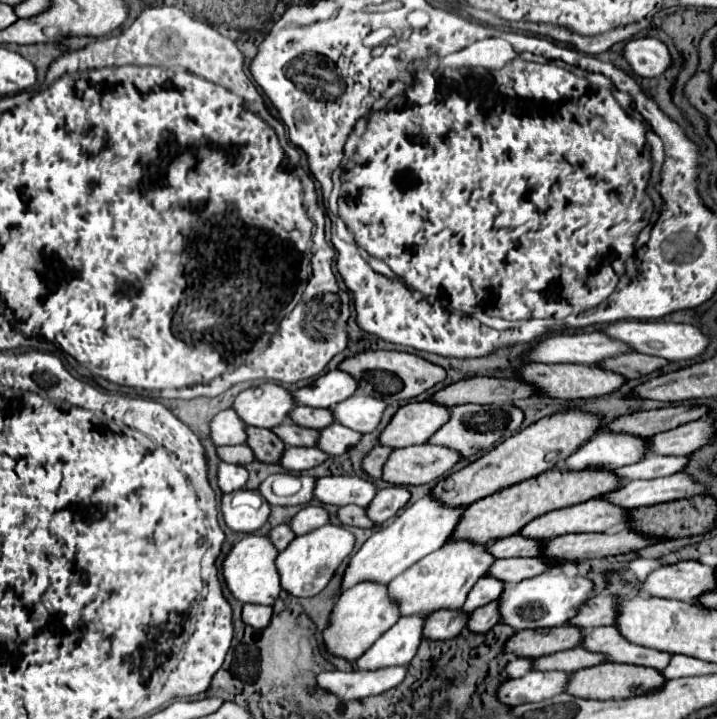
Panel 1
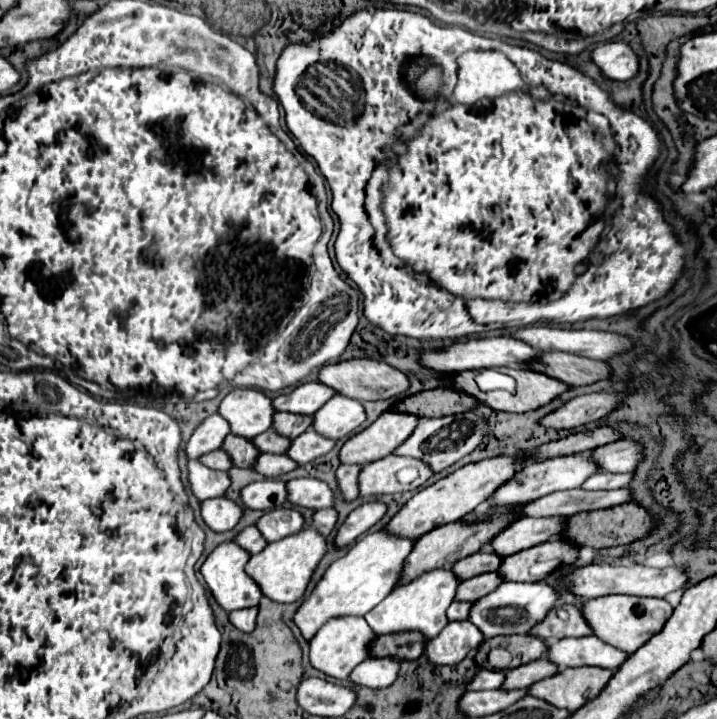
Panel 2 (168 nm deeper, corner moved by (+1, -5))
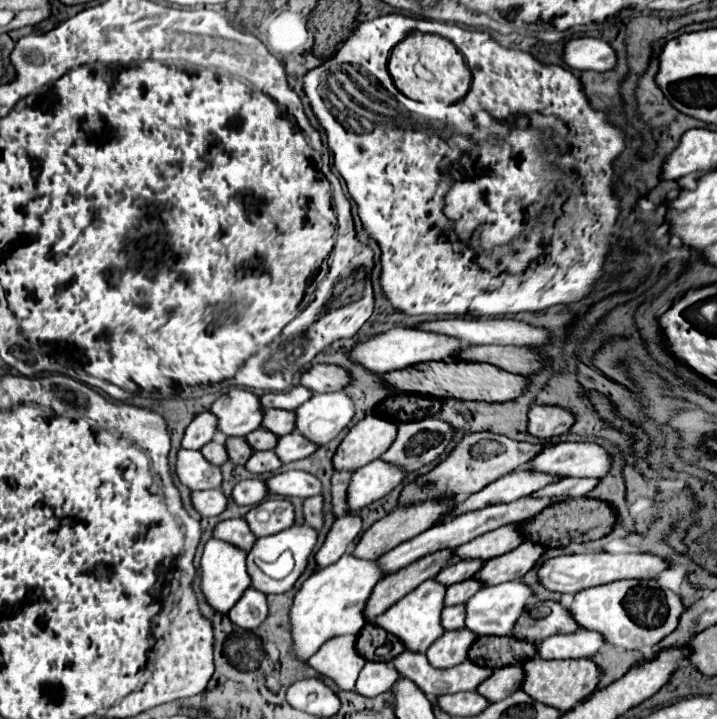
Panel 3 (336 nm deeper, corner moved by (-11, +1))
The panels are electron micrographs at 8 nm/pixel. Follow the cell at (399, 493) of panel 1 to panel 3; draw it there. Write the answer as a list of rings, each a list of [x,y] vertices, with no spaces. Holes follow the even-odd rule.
[[[344,514],[342,518],[338,518],[326,536],[326,542],[322,544],[322,548],[316,554],[318,568],[338,562],[342,558],[342,554],[346,552],[346,548],[360,536],[360,532],[362,532],[360,516]]]

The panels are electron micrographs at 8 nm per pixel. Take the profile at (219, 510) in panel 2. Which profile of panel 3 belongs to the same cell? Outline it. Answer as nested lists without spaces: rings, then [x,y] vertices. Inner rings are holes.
[[[222,490],[192,492],[192,502],[202,516],[220,516],[228,506],[228,500]]]

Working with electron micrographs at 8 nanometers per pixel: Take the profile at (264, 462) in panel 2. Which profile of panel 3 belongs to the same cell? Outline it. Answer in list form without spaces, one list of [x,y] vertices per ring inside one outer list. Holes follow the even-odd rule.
[[[274,450],[254,452],[246,464],[246,468],[254,474],[272,474],[272,472],[280,470],[280,466],[282,466],[282,460],[276,456]]]

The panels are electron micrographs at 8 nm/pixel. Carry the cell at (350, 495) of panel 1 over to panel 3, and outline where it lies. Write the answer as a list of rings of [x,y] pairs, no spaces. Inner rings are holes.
[[[288,470],[288,472],[280,472],[272,478],[266,480],[270,494],[278,494],[284,498],[310,498],[310,496],[318,496],[322,494],[322,482],[308,472],[300,472],[300,470]]]

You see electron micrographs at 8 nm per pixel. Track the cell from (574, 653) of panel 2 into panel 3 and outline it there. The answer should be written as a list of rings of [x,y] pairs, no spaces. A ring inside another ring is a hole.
[[[578,630],[572,634],[556,634],[538,644],[538,656],[544,660],[592,658],[604,646],[604,636],[592,630]]]

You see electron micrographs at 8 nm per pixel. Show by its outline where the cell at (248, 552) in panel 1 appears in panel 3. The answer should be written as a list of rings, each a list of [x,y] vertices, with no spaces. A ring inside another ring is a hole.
[[[208,540],[206,546],[204,546],[204,554],[202,554],[202,560],[200,560],[200,576],[202,576],[202,592],[208,600],[208,604],[212,608],[216,608],[218,612],[228,612],[236,600],[240,600],[240,596],[248,590],[250,584],[250,576],[248,576],[248,570],[246,570],[246,556],[248,552],[236,548],[234,544],[228,544],[224,540]]]

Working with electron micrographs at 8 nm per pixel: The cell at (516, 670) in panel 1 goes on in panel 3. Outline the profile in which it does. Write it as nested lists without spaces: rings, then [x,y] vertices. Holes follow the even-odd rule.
[[[404,652],[402,656],[396,656],[392,664],[400,672],[400,676],[412,680],[428,698],[476,690],[476,684],[480,684],[480,680],[492,674],[490,668],[480,668],[478,664],[472,664],[470,660],[464,660],[462,664],[452,668],[440,670],[428,662],[426,654],[420,654],[420,652]]]

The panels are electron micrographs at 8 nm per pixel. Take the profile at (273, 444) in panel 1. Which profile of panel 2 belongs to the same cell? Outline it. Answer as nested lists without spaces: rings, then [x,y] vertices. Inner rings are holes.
[[[228,434],[224,438],[222,450],[230,456],[232,464],[238,468],[252,468],[252,464],[256,462],[256,454],[258,454],[258,450],[252,446],[250,440],[240,438],[236,434]]]

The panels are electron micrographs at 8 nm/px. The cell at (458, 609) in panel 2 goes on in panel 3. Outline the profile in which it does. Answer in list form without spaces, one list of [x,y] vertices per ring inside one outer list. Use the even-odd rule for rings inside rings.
[[[464,604],[446,606],[442,610],[442,626],[444,626],[444,630],[464,628]]]

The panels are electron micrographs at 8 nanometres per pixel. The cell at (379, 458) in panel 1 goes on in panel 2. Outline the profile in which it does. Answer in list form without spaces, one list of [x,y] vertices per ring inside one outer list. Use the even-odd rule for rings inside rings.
[[[342,464],[336,468],[336,480],[338,480],[338,488],[342,492],[344,502],[350,502],[358,496],[358,472],[362,468],[360,466],[350,466],[350,464]]]

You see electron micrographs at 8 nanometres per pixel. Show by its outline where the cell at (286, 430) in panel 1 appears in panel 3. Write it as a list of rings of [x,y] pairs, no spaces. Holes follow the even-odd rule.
[[[258,428],[256,432],[250,432],[246,436],[248,444],[254,448],[254,450],[274,450],[276,448],[276,440],[278,436],[274,432],[268,432],[264,428]]]

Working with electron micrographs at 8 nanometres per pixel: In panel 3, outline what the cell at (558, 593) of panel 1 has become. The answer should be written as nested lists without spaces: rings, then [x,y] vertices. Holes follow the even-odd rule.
[[[520,580],[482,588],[466,602],[466,628],[470,628],[472,632],[476,632],[480,636],[490,636],[490,634],[508,636],[508,634],[512,634],[512,626],[524,614],[524,608],[532,598],[534,598],[534,590]]]

